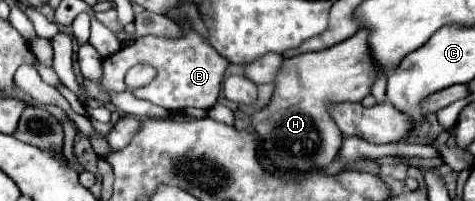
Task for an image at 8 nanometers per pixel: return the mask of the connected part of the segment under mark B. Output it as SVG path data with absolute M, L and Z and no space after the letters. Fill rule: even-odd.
M184 30L184 38L178 38L178 40L144 36L144 38L138 38L134 46L122 48L120 52L104 58L100 82L92 82L92 80L84 78L86 94L104 106L110 104L112 92L124 92L126 90L124 76L126 76L128 68L132 68L136 64L154 66L158 70L158 76L146 88L134 90L134 96L148 100L156 106L162 106L166 110L178 112L184 108L206 108L208 110L216 104L216 98L220 92L220 82L224 78L228 60L224 60L224 56L220 56L202 36L198 36L192 30Z

